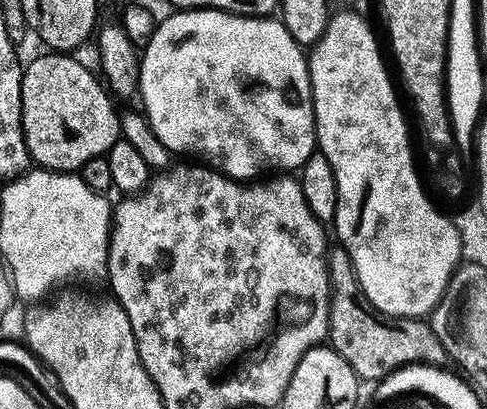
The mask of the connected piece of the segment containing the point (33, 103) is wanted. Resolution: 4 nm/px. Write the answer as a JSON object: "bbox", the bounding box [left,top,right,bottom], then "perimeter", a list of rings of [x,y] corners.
{"bbox":[22,54,120,174],"perimeter":[[[48,54],[50,56],[38,56],[29,65],[28,63],[22,70],[22,133],[26,139],[26,145],[30,151],[30,159],[37,167],[48,168],[51,172],[68,172],[71,174],[77,173],[89,159],[94,159],[97,156],[105,157],[116,141],[120,138],[119,133],[119,113],[114,113],[114,104],[111,93],[104,87],[103,81],[97,75],[94,76],[81,64],[78,60],[73,60],[73,55],[70,54]]]}

